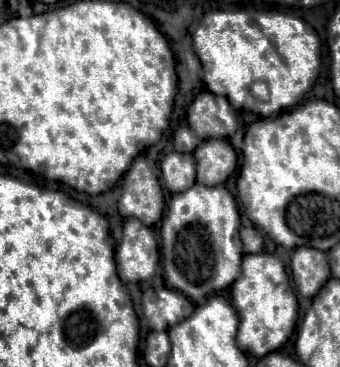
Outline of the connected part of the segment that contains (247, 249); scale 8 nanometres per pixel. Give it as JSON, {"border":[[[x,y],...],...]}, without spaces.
{"border":[[[242,228],[240,238],[244,244],[244,253],[253,254],[264,250],[264,238],[256,228]]]}

